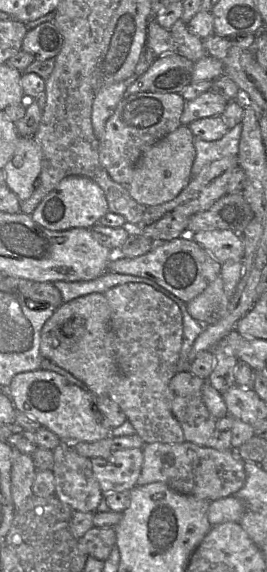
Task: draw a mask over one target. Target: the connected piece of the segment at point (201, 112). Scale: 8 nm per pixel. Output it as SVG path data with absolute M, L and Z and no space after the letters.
M207 91L192 101L185 103L181 124L189 126L192 122L209 117L221 116L228 101L221 95Z

